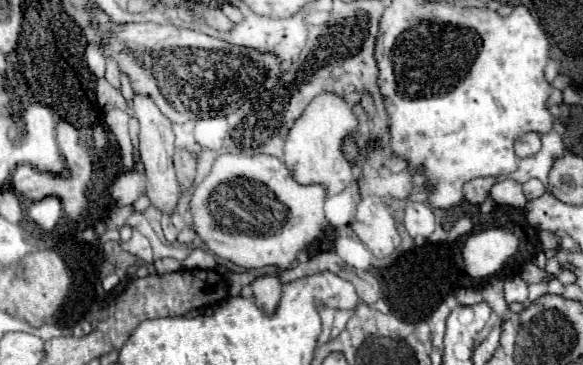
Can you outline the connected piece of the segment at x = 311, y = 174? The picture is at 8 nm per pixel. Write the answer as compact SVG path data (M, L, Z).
M322 93L304 111L304 115L294 123L284 145L284 165L300 185L324 185L328 197L344 191L352 181L352 163L344 157L340 145L344 137L358 129L358 119L352 105L334 93Z

